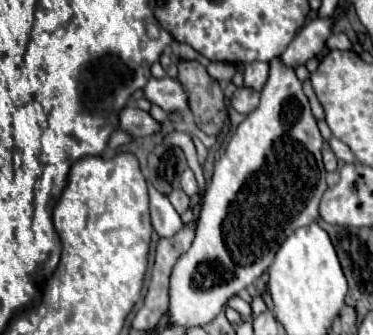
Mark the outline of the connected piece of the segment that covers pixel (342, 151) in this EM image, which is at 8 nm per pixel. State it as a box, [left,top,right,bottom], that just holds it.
[330,138,356,164]

